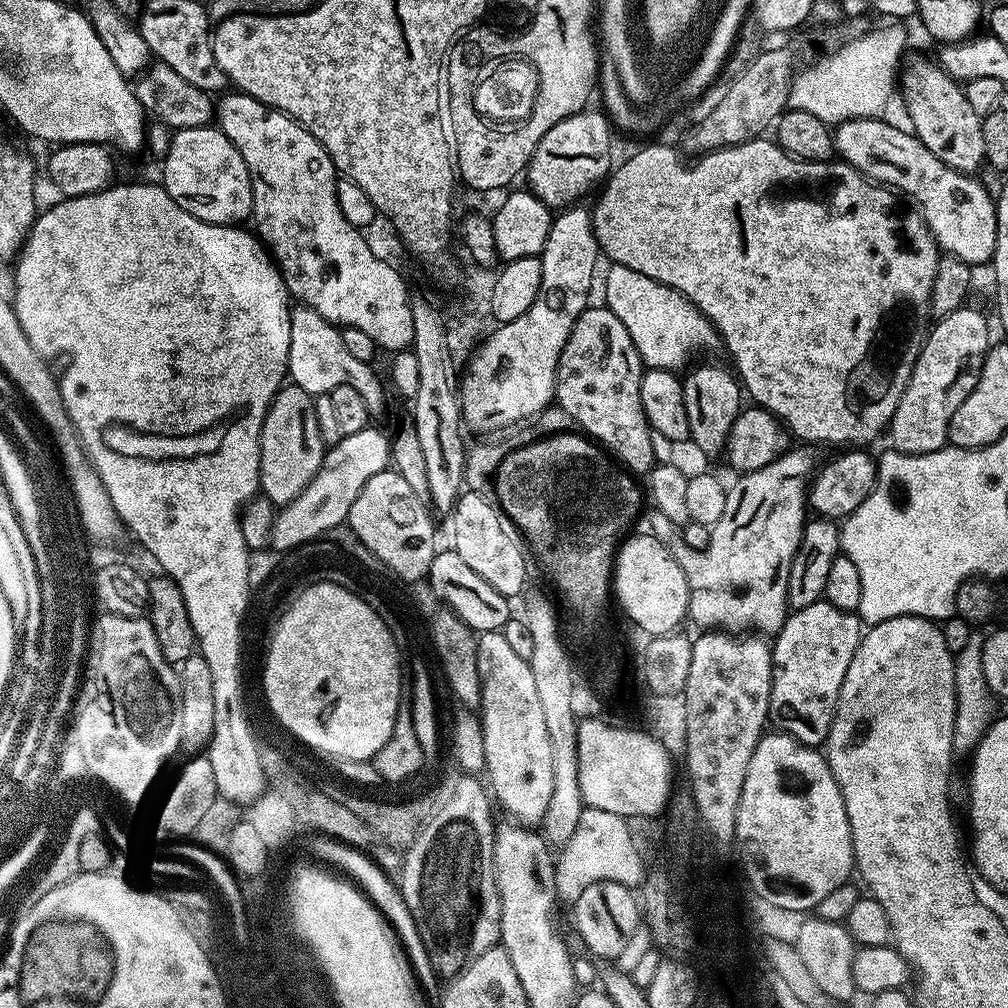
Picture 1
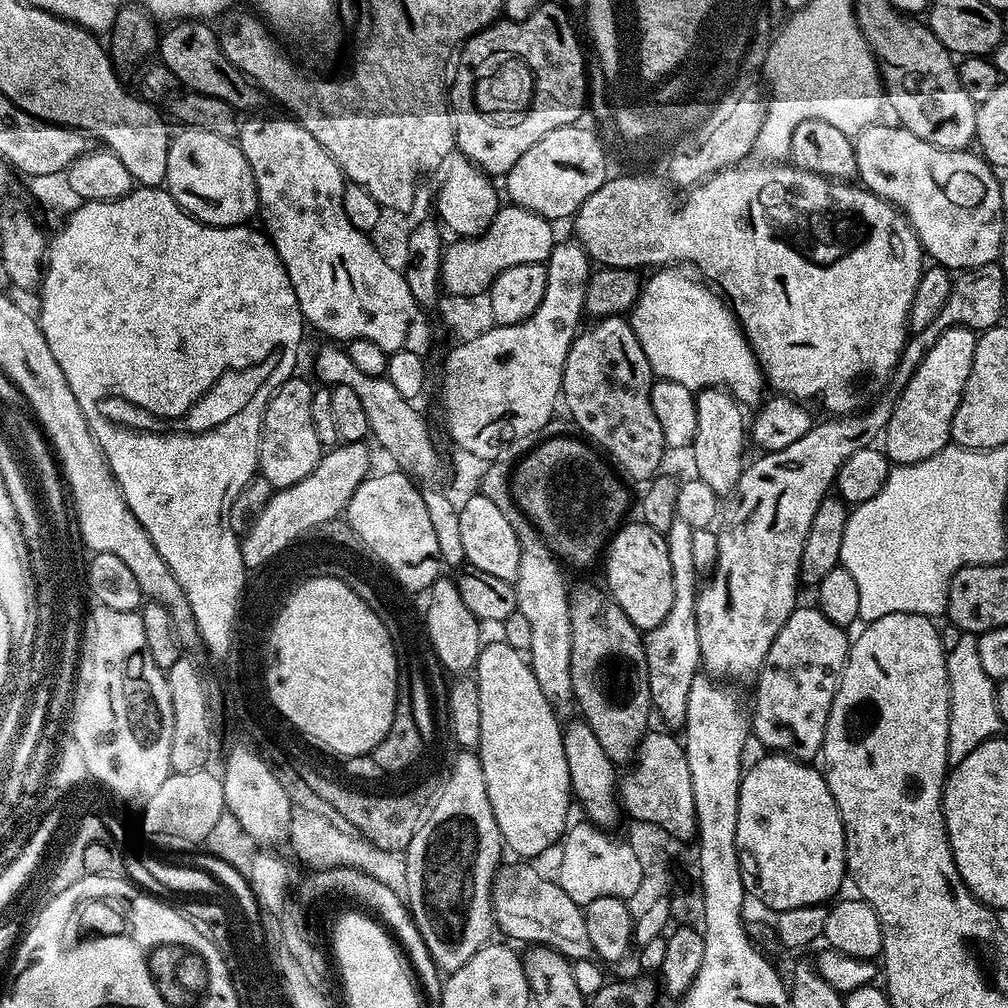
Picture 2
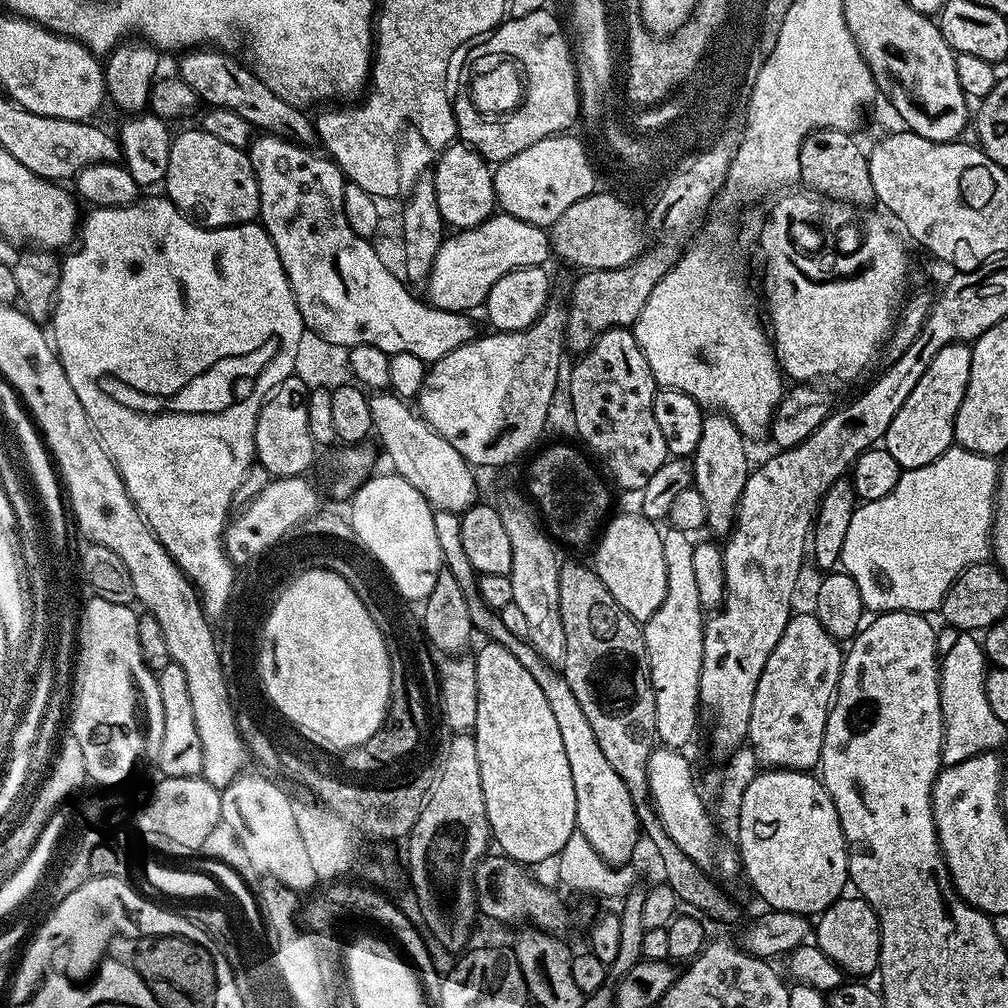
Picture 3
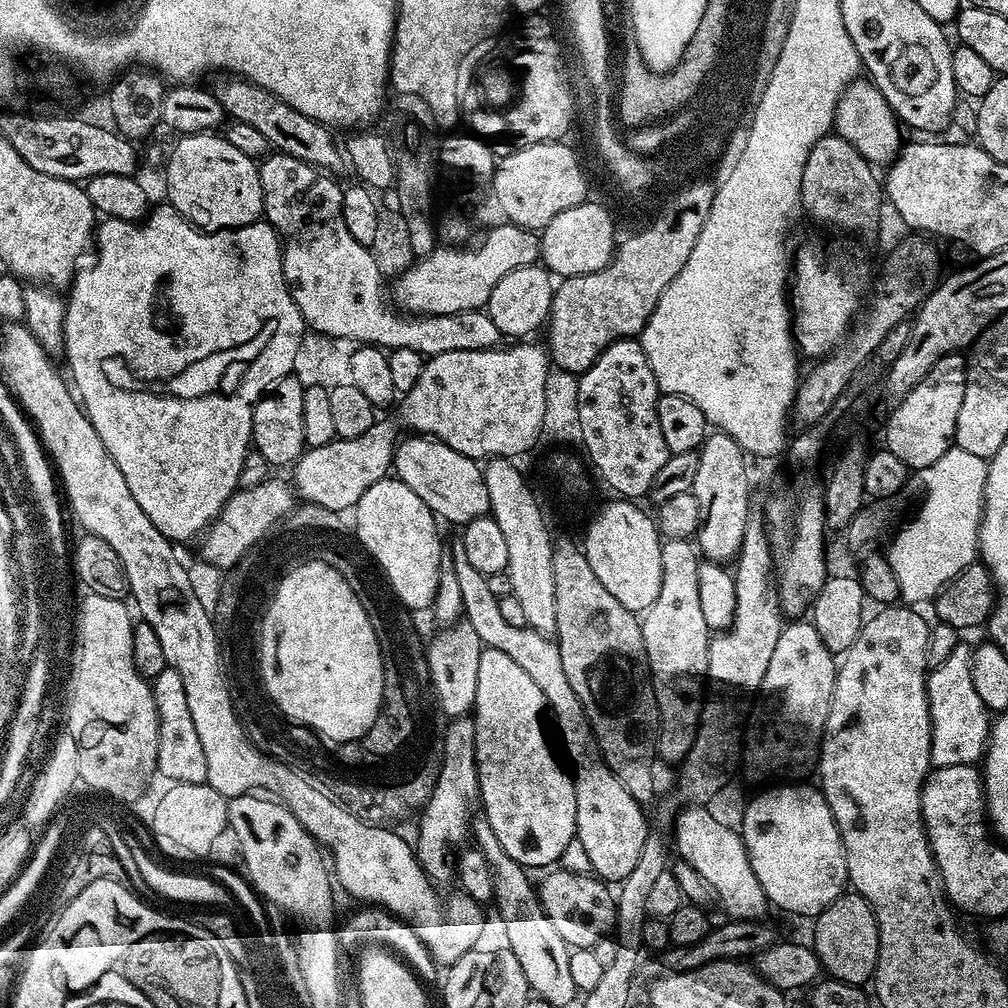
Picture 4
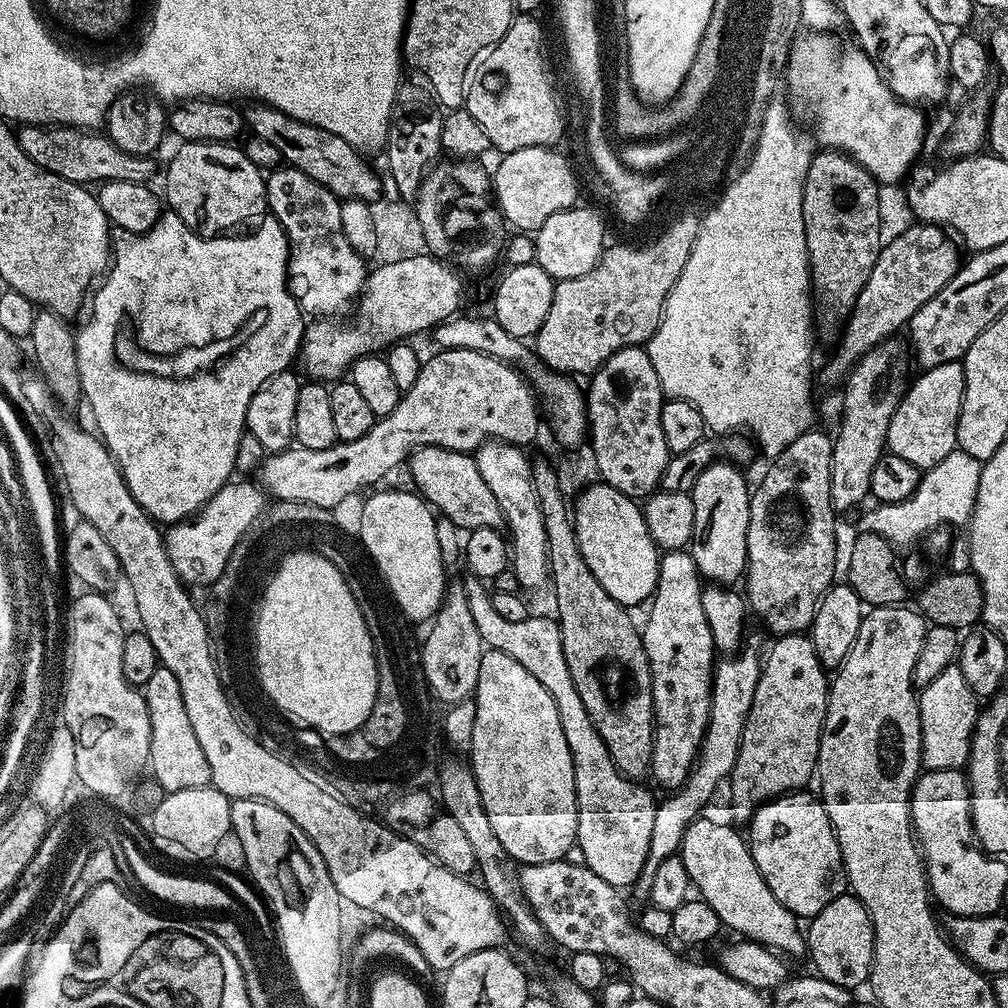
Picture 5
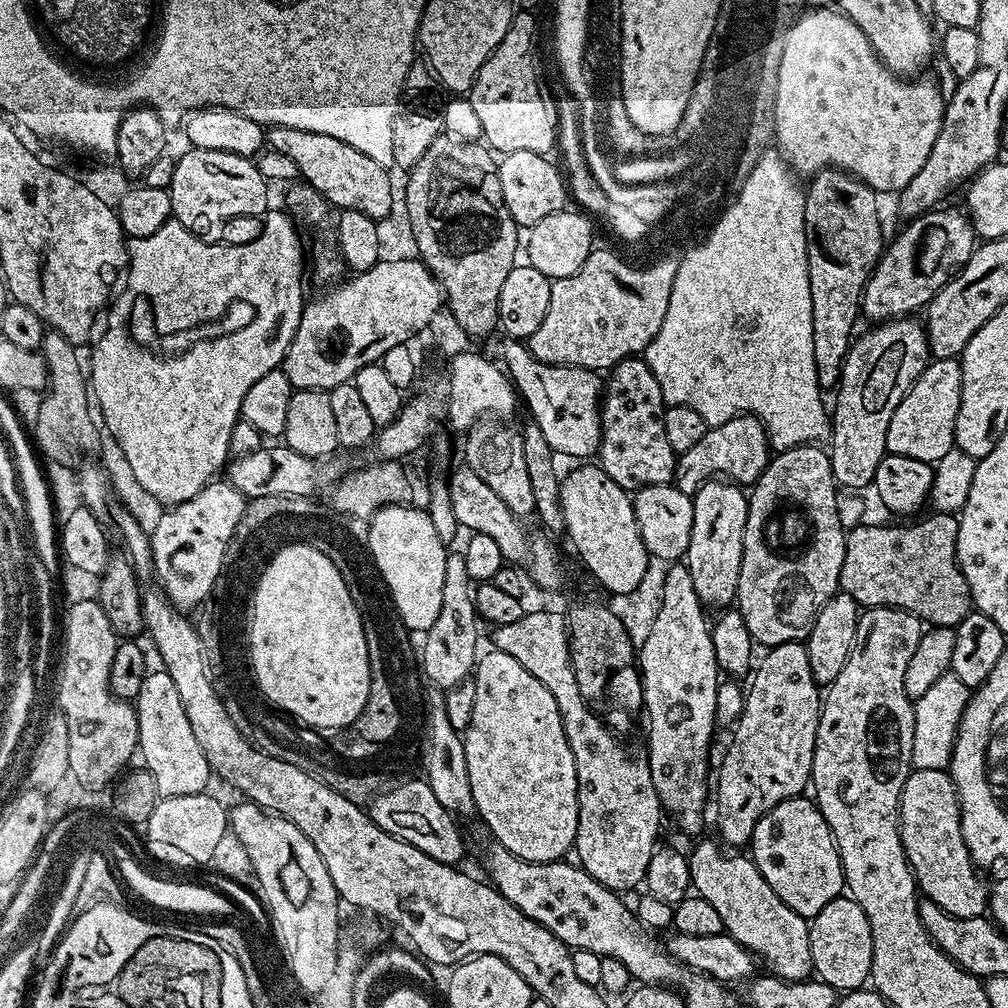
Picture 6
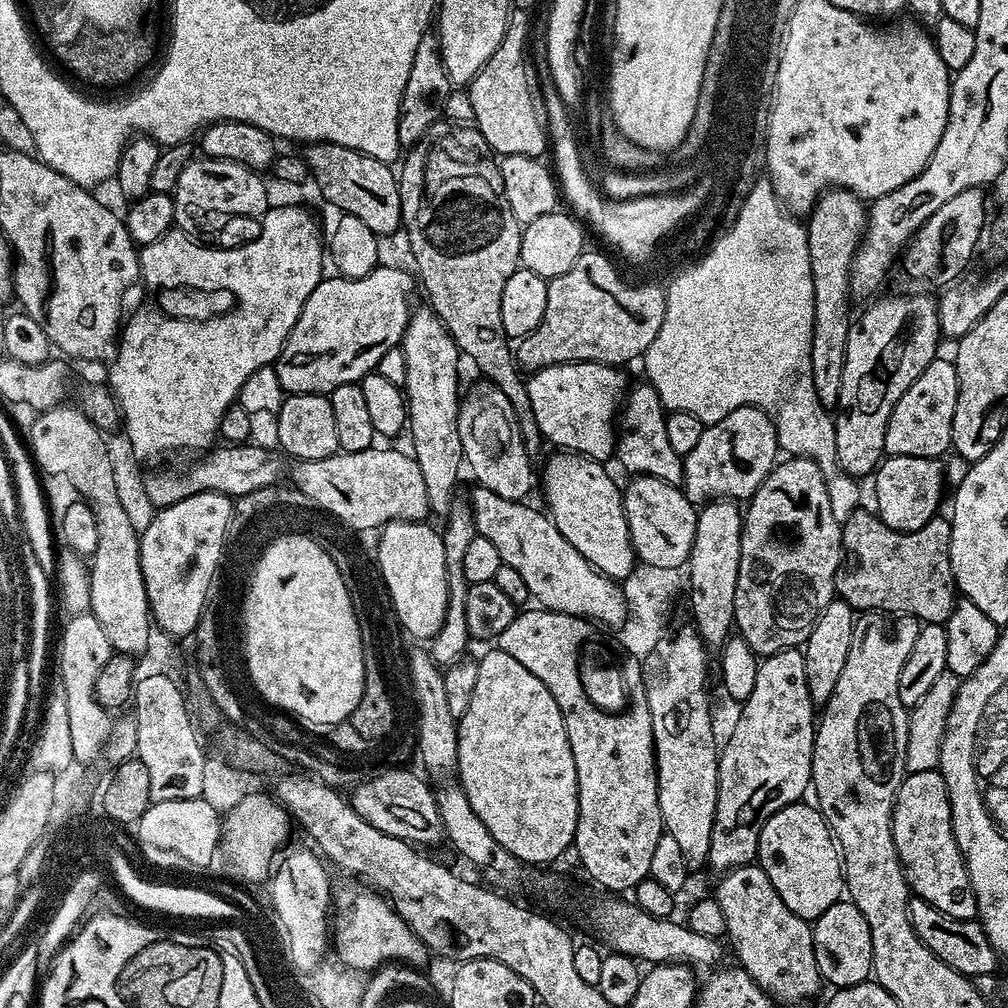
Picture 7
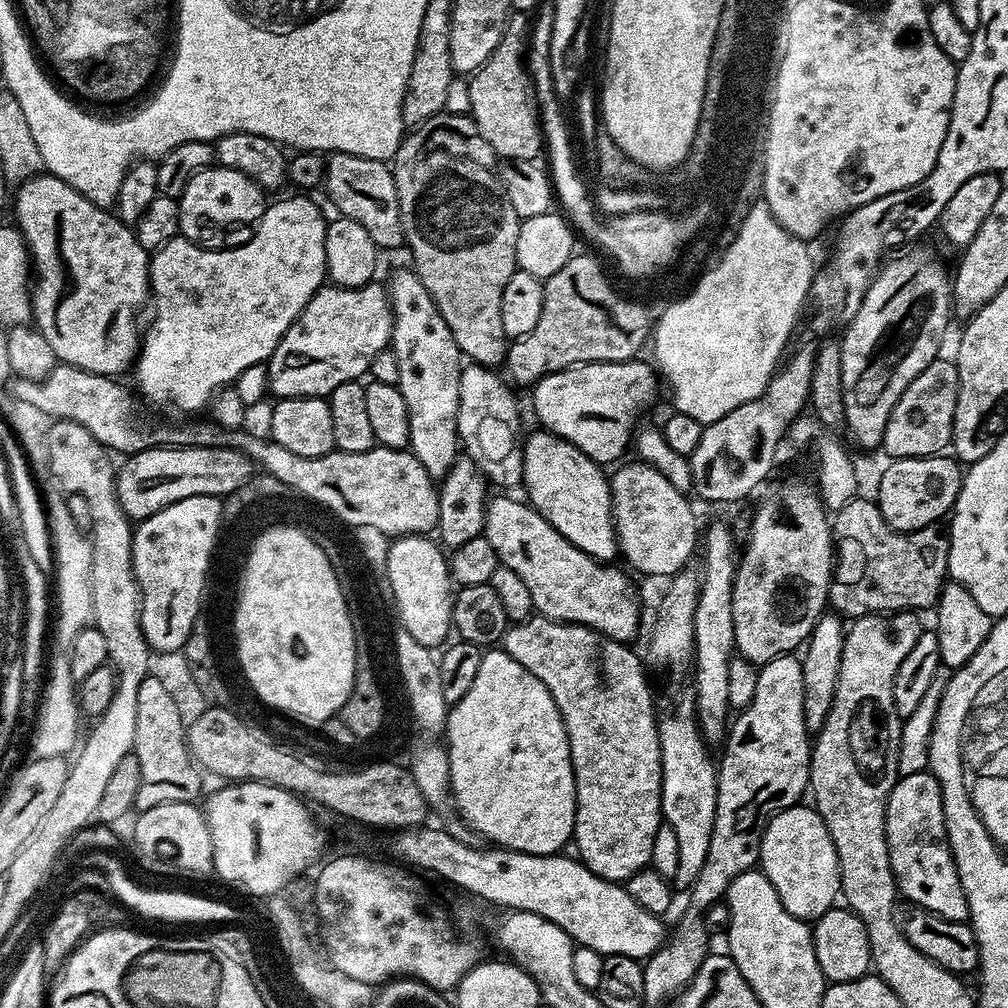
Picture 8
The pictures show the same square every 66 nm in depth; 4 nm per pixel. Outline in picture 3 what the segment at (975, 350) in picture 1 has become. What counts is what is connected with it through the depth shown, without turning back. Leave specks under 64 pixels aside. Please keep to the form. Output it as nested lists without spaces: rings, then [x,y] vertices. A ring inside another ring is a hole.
[[[967,343],[942,346],[942,350],[934,354],[930,366],[926,366],[926,374],[922,374],[914,390],[910,390],[910,398],[906,398],[898,414],[894,414],[882,446],[893,456],[894,462],[898,462],[901,470],[926,466],[947,448],[953,447],[956,439],[954,422],[958,406],[962,406],[962,398],[966,394],[971,361],[972,349]]]

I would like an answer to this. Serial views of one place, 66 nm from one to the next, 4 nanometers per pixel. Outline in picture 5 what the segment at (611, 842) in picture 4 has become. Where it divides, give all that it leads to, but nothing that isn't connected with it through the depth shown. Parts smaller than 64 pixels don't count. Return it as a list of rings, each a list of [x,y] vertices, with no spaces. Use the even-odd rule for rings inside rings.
[[[468,574],[463,577],[462,583],[466,590],[466,602],[470,606],[470,614],[474,617],[474,626],[478,626],[478,634],[482,642],[491,651],[510,654],[514,662],[522,662],[542,686],[554,698],[554,706],[558,706],[558,722],[562,722],[562,734],[566,734],[566,746],[570,746],[570,754],[574,762],[574,786],[576,787],[576,809],[578,810],[578,830],[576,831],[575,845],[582,850],[584,864],[598,878],[610,882],[610,886],[621,890],[631,889],[644,869],[644,863],[650,850],[650,834],[654,826],[654,814],[657,801],[643,787],[643,783],[628,780],[614,766],[598,730],[590,722],[590,714],[586,714],[586,706],[582,706],[582,698],[578,698],[578,690],[574,686],[574,678],[570,678],[570,670],[566,666],[566,654],[562,654],[562,634],[560,626],[551,615],[536,616],[529,614],[522,622],[510,622],[494,610],[494,602],[490,595],[490,588],[485,581],[477,576]]]

